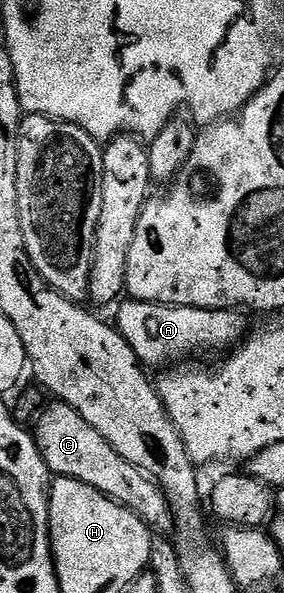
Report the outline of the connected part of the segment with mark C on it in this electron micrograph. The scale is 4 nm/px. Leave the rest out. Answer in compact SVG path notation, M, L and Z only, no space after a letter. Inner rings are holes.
M54 400L51 403L36 418L38 451L44 456L51 475L80 480L140 516L155 531L173 531L174 517L170 515L170 505L158 483L140 468L128 464L128 460L124 460L124 456L120 456L120 452L116 452L116 448L112 448L112 444L108 444L108 440L104 440L96 428L92 428L92 424L88 424L88 420L76 412L76 408L67 402Z

